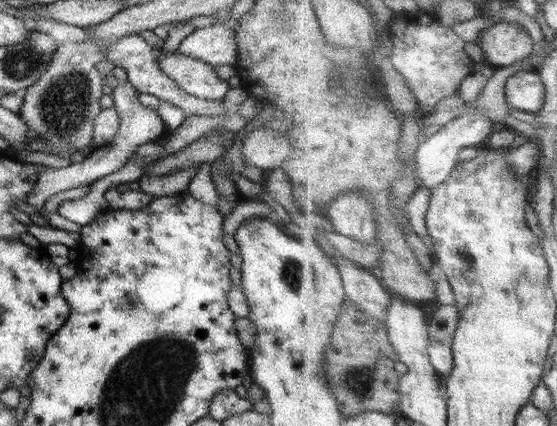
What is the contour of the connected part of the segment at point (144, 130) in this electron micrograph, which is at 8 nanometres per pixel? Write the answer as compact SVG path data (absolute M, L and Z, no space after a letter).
M128 82L119 83L111 93L114 100L114 109L119 113L121 122L112 142L103 149L95 148L88 154L74 160L72 167L62 167L62 169L39 169L37 173L37 182L35 188L25 199L26 203L33 206L37 211L44 209L45 201L54 194L66 191L78 186L90 185L98 178L106 177L119 169L122 169L128 163L129 157L135 153L136 148L144 142L154 142L158 138L168 134L168 127L162 121L156 110L144 107L138 101L140 94L134 86Z

